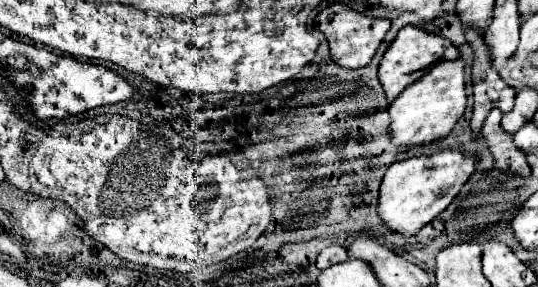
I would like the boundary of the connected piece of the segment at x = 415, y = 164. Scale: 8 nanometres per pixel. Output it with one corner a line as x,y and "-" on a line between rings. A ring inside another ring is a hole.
446,149
430,157
414,157
390,165
382,179
378,199
378,215
382,223
386,223
390,231
396,231
404,237
416,235
426,223
430,223
452,203
452,199
472,175
476,163
476,157

